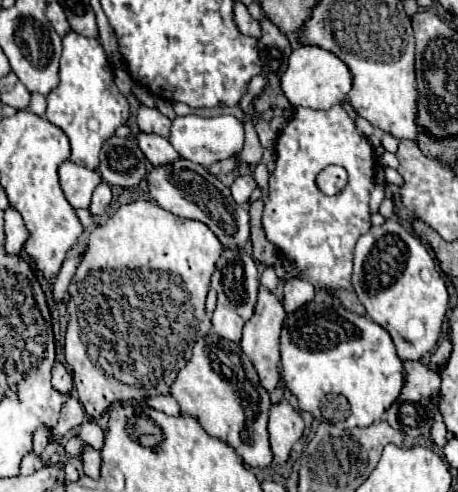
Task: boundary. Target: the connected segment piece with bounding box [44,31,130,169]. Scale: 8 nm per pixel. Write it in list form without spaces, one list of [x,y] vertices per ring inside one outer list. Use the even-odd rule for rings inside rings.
[[[70,31],[62,37],[62,45],[60,83],[48,93],[48,109],[44,117],[60,127],[70,139],[70,161],[86,169],[96,169],[102,143],[114,135],[116,127],[126,123],[130,105],[114,85],[112,67],[98,39],[82,37]]]

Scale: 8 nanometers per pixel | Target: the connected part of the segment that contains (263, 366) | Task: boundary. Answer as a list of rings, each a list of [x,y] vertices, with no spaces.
[[[260,287],[258,289],[258,301],[254,307],[254,315],[244,325],[244,335],[242,335],[240,347],[250,357],[250,361],[254,363],[258,377],[260,377],[260,383],[266,391],[272,391],[280,379],[280,367],[278,367],[280,365],[280,329],[282,329],[284,319],[286,319],[286,311],[284,311],[284,305],[278,299],[278,295],[268,291],[266,287]]]

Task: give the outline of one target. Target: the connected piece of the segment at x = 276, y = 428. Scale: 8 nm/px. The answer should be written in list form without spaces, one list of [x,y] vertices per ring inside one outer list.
[[[280,401],[278,405],[270,407],[270,419],[268,419],[268,435],[270,435],[270,449],[274,455],[272,465],[282,465],[292,445],[302,437],[304,421],[298,411],[294,411],[288,401]]]

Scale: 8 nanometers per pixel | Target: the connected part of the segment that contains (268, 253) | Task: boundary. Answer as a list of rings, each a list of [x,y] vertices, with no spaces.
[[[252,201],[250,203],[250,239],[252,239],[252,247],[254,247],[254,259],[264,263],[264,265],[272,265],[278,261],[278,247],[272,245],[266,239],[266,233],[262,226],[262,214],[264,209],[264,201]]]

